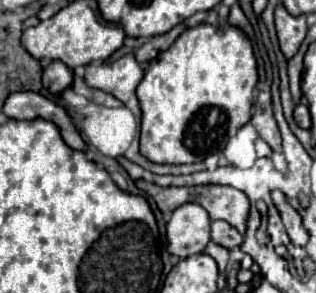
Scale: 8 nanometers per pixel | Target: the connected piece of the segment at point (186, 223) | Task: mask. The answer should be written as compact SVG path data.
M185 203L173 211L173 217L167 223L169 253L179 259L203 253L209 243L209 213L197 203Z

